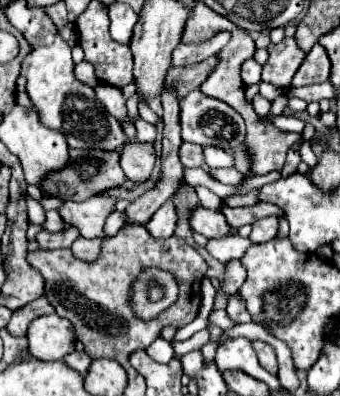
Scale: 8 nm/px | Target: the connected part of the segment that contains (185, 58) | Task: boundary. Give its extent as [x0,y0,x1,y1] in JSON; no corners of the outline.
[172,31,230,67]

